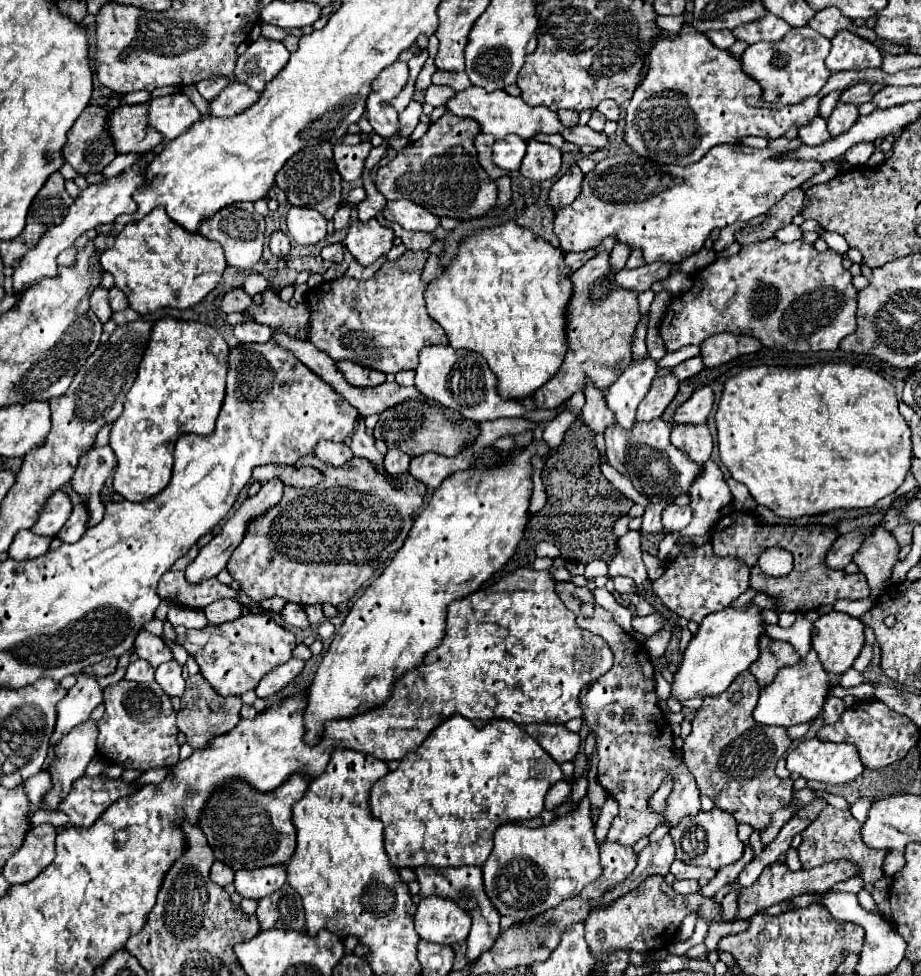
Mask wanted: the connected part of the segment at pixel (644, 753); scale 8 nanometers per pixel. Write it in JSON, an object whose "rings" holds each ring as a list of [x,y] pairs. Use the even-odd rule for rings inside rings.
{"rings":[[[595,604],[595,614],[591,620],[577,616],[577,624],[597,636],[601,636],[615,654],[615,662],[607,674],[584,691],[581,696],[583,720],[589,726],[589,732],[595,736],[597,754],[599,754],[599,784],[619,802],[619,814],[613,818],[613,824],[607,832],[609,842],[623,846],[633,846],[637,840],[649,836],[659,824],[667,822],[671,828],[681,822],[685,816],[693,816],[701,810],[699,788],[695,778],[689,774],[687,766],[675,760],[673,754],[673,732],[657,708],[655,680],[643,674],[641,664],[641,644],[621,630],[613,620],[613,614]],[[633,710],[633,718],[623,722],[623,714]],[[671,776],[673,790],[663,814],[649,812],[647,798],[661,786],[663,778]]]}

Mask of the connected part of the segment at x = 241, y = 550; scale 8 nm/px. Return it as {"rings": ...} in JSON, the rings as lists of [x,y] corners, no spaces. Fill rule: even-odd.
{"rings":[[[311,452],[295,466],[315,466],[325,474],[325,480],[309,490],[285,486],[281,502],[261,514],[261,518],[253,518],[253,522],[249,522],[245,538],[235,548],[227,570],[233,580],[241,584],[241,590],[257,604],[265,598],[281,596],[287,602],[297,602],[301,606],[323,602],[339,606],[341,602],[351,600],[355,592],[373,576],[373,572],[387,562],[397,548],[401,548],[413,524],[413,516],[423,504],[427,488],[421,486],[421,482],[417,482],[411,474],[385,476],[367,458],[353,458],[349,464],[335,468],[319,458],[313,458]]]}

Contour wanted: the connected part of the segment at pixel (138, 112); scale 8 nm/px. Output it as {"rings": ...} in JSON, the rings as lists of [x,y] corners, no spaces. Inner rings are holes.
{"rings":[[[147,104],[115,108],[107,118],[107,132],[113,138],[117,154],[145,154],[163,140],[163,136],[147,122]]]}

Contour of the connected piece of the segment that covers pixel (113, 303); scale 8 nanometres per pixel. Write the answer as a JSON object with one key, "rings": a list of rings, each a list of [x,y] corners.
{"rings":[[[109,288],[109,306],[113,312],[121,312],[121,310],[129,310],[129,302],[125,302],[125,294],[119,292],[119,288]]]}

